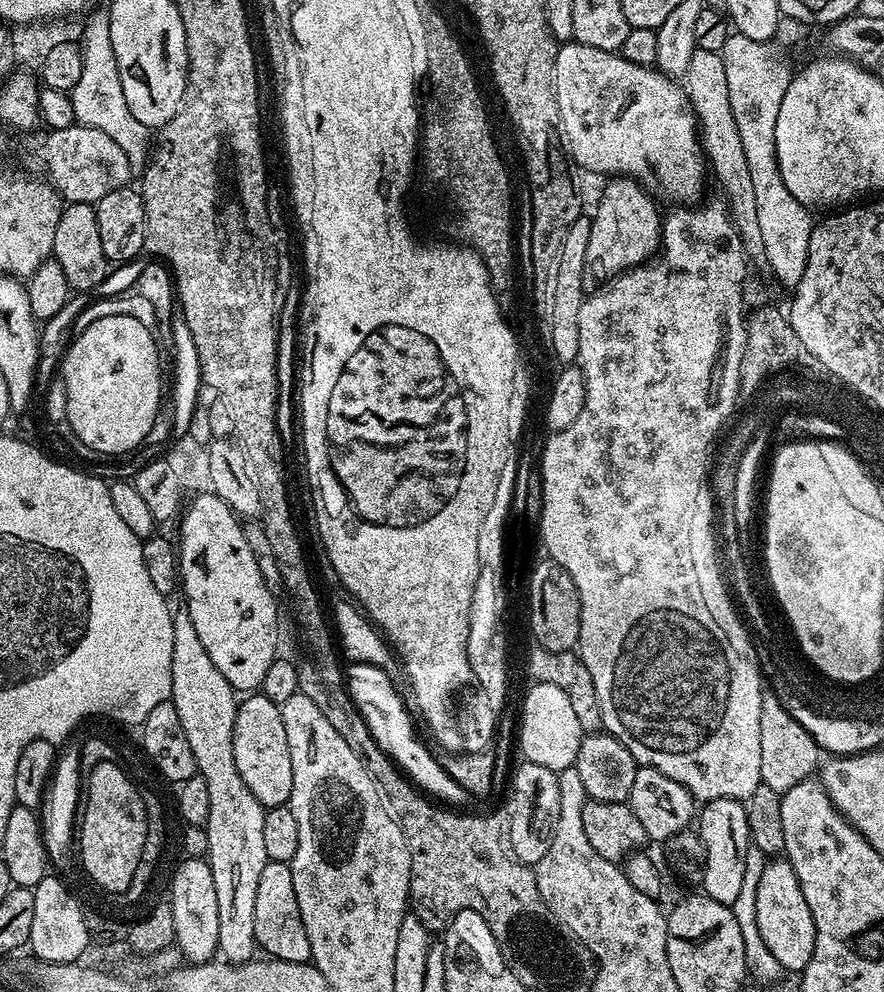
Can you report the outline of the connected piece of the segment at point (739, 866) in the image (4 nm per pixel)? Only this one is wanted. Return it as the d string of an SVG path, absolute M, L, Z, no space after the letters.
M730 798L709 800L699 809L698 824L699 820L698 835L704 844L703 895L714 898L714 902L731 906L742 890L742 878L746 878L746 850L752 845L746 807L741 801Z

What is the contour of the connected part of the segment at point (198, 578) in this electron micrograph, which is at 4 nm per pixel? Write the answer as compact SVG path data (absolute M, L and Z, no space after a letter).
M205 490L201 496L193 498L192 505L183 509L179 524L181 540L178 540L178 559L182 592L184 588L182 600L190 610L190 622L194 622L198 639L230 686L237 693L251 693L263 685L266 670L270 670L272 663L278 659L276 647L280 644L280 612L272 597L275 596L273 589L266 586L262 570L258 570L258 562L254 562L250 542L246 542L236 513L211 491Z

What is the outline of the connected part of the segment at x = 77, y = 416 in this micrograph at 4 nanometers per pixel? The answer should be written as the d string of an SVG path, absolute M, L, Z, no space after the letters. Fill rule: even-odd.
M114 316L98 318L75 333L62 357L62 379L66 386L66 414L73 437L96 452L120 456L132 452L157 427L160 403L160 352L152 329L137 318Z

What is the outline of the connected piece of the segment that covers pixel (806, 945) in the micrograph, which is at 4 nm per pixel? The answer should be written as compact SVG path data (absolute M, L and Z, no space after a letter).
M786 858L769 859L762 870L762 878L758 881L758 934L762 934L762 942L774 958L789 973L803 973L814 954L816 931L814 918L810 914L810 906L806 906L806 898L802 894L802 886L798 886L798 874L794 874L794 866Z

